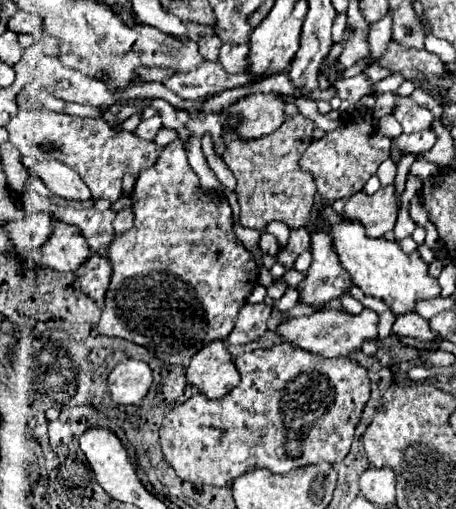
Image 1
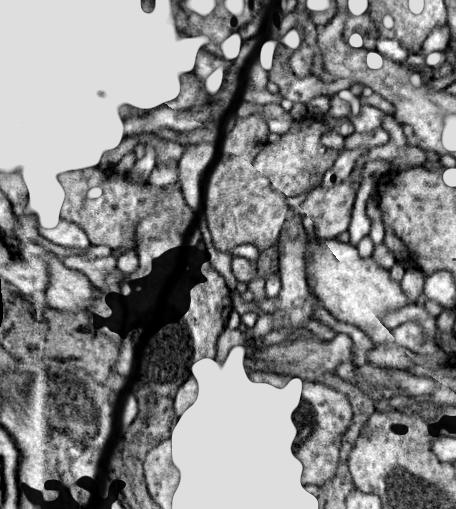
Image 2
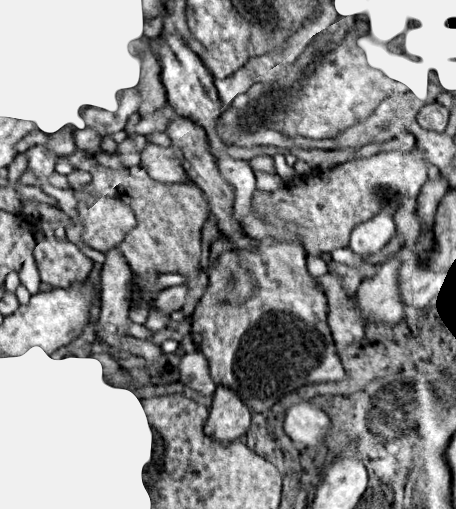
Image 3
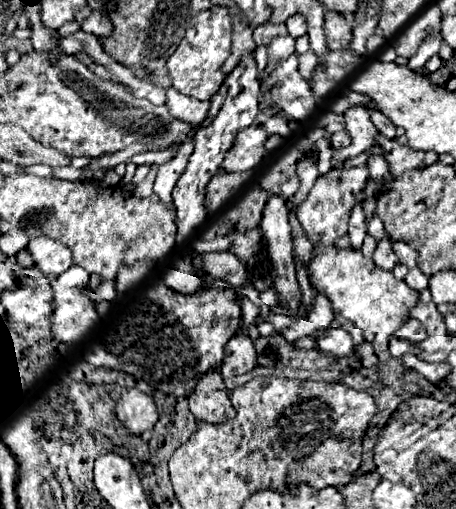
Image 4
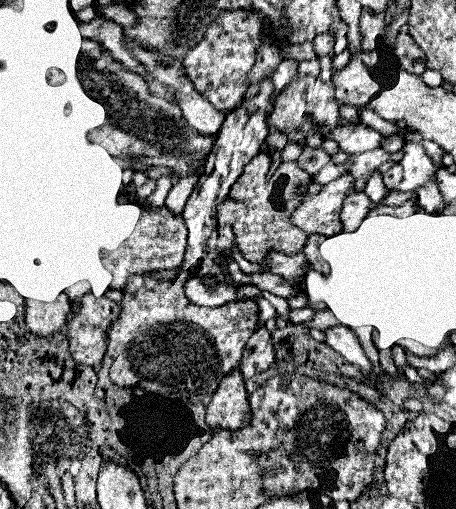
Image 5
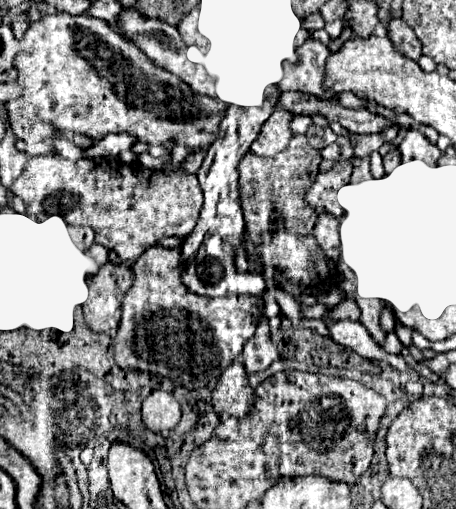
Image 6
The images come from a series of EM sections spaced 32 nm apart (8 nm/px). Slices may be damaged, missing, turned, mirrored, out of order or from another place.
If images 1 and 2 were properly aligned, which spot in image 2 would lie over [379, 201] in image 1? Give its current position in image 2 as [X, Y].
[334, 199]

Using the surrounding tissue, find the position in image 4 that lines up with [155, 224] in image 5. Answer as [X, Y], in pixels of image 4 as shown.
[144, 208]

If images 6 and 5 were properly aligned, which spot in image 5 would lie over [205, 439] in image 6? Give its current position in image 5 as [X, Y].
[196, 452]

